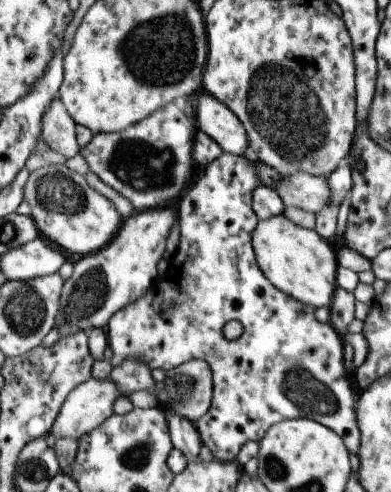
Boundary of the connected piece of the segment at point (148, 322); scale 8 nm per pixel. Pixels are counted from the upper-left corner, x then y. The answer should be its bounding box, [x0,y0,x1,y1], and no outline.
[105,152,360,463]

